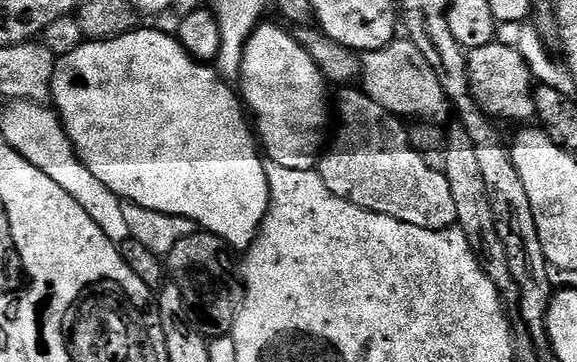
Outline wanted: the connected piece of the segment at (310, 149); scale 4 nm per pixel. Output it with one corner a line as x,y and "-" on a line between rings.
268,20
261,21
249,37
238,75
238,83
240,82
238,90
242,95
243,105
247,107
254,119
254,130
267,161
282,164
282,168
316,170
322,147
325,145
324,129
328,126
328,118
330,122
329,87
325,83
322,72
314,64
314,60
306,56
298,40
289,31
287,34
283,30
285,29
283,25
280,26
275,26

